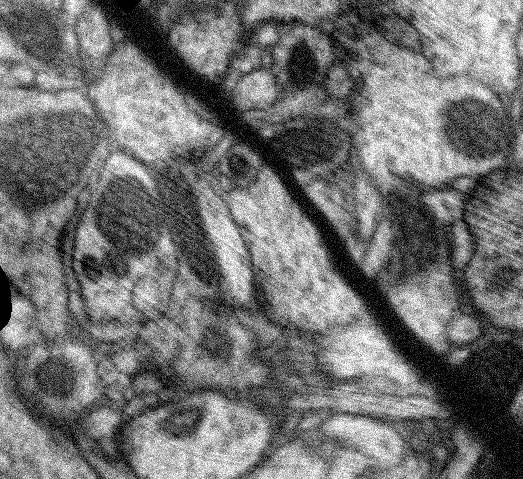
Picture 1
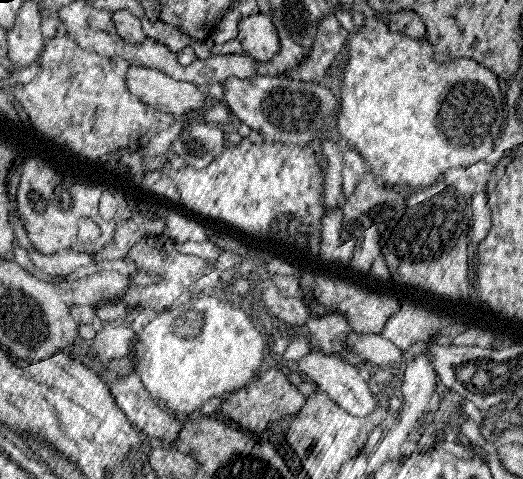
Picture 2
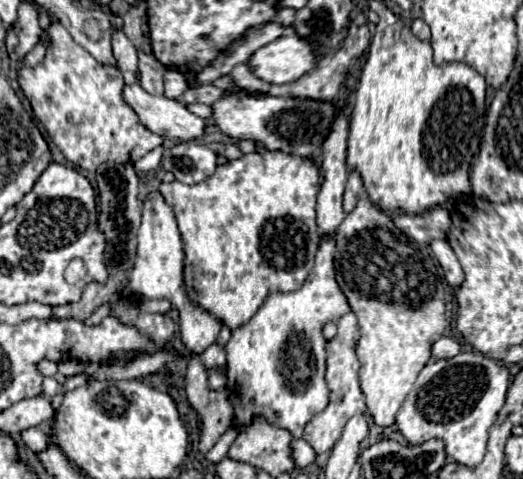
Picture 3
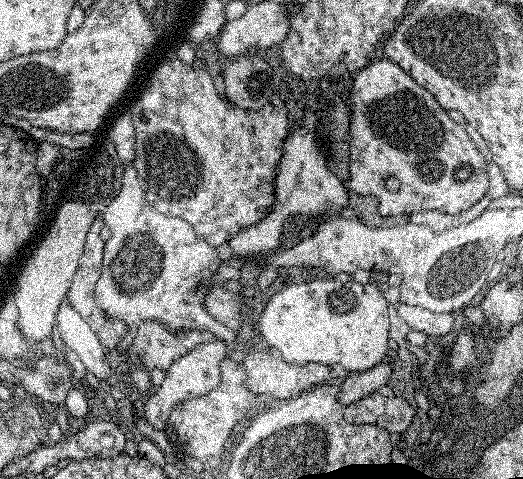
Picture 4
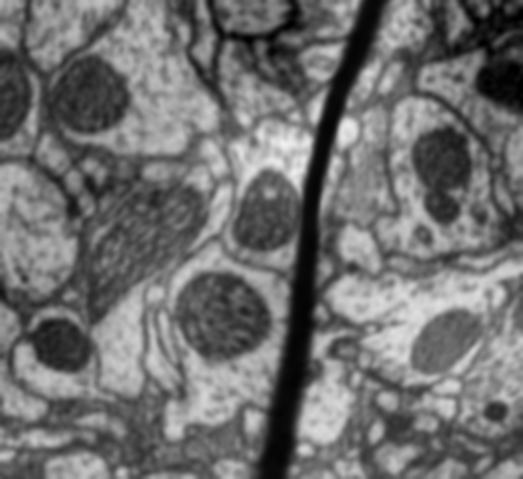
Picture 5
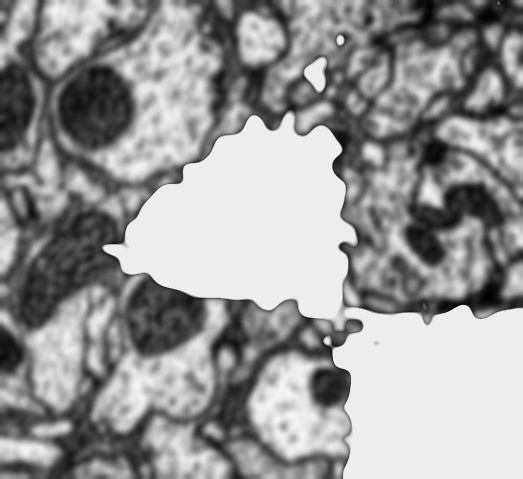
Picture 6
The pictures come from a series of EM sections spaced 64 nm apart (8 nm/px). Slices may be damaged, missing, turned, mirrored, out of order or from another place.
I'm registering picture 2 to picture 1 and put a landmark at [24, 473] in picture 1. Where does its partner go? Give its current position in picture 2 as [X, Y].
[40, 399]

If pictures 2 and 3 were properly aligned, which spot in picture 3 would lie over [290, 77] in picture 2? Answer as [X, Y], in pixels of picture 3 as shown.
[310, 92]

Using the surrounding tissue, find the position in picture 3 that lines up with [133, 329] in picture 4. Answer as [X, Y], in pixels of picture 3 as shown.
[297, 439]

